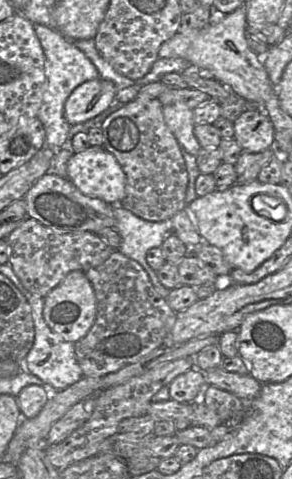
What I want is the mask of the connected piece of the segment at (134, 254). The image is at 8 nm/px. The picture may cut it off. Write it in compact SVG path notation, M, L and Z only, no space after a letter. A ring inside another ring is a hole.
M120 205L113 206L113 212L115 230L121 237L118 251L138 262L148 274L157 293L166 299L170 290L159 282L156 271L146 261L146 254L152 248L160 248L166 236L172 233L170 219L161 222L147 221Z

